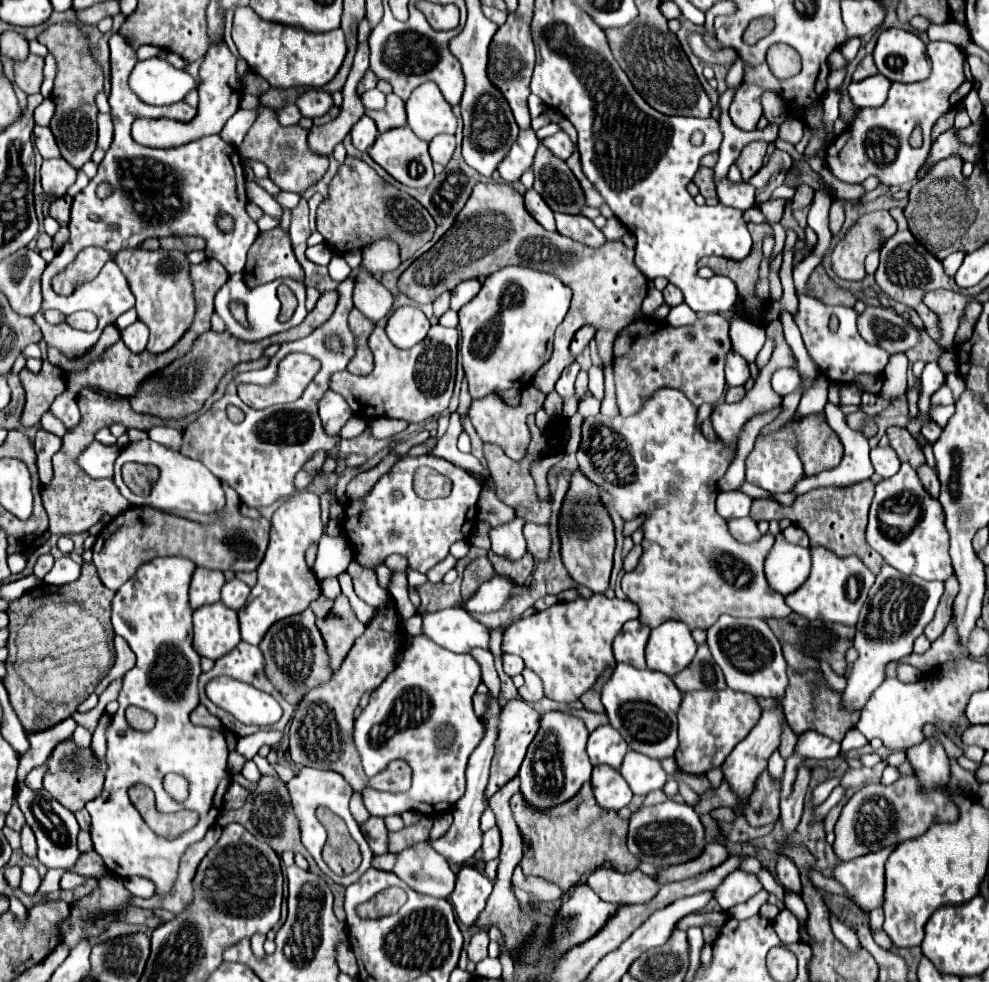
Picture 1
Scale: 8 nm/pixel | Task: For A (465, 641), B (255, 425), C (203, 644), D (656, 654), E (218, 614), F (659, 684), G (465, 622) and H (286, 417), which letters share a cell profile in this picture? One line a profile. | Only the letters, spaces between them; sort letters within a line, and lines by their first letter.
A G
B H
C E
D
F

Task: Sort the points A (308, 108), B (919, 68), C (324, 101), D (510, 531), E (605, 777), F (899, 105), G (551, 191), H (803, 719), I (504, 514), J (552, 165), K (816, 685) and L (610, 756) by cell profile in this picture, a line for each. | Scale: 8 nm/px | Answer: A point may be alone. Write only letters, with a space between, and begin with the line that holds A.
A C
B
D
E
F
G J
H K
I
L

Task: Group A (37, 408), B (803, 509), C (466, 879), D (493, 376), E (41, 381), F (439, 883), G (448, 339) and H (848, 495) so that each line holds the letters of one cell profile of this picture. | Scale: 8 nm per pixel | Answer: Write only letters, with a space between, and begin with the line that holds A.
A E
B H
C
D
F
G

